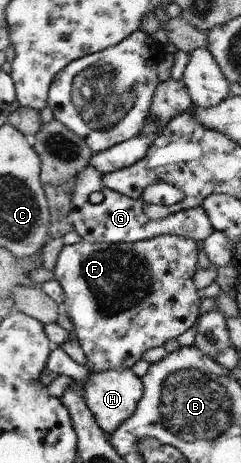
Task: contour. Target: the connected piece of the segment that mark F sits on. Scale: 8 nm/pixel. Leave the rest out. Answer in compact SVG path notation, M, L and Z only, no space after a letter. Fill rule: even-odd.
M171 234L116 244L92 244L83 240L64 245L53 272L64 291L61 309L74 323L73 331L85 352L90 372L131 369L142 360L144 352L164 346L166 340L180 336L197 321L202 296L194 286L193 276L199 269L199 250L195 240Z

